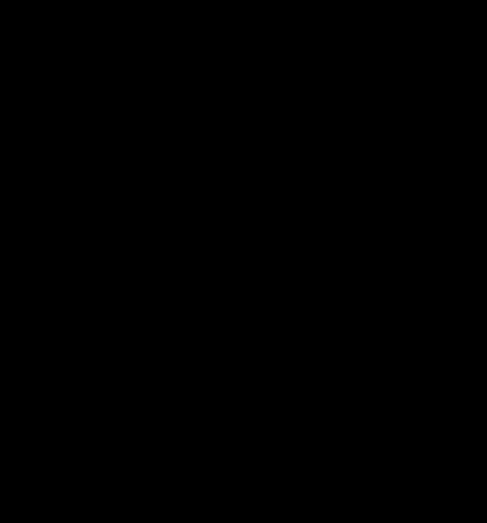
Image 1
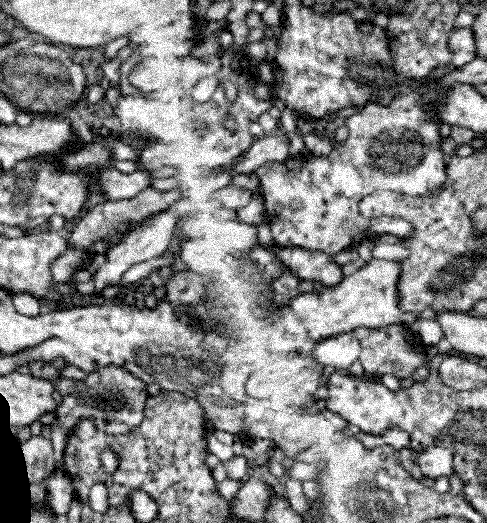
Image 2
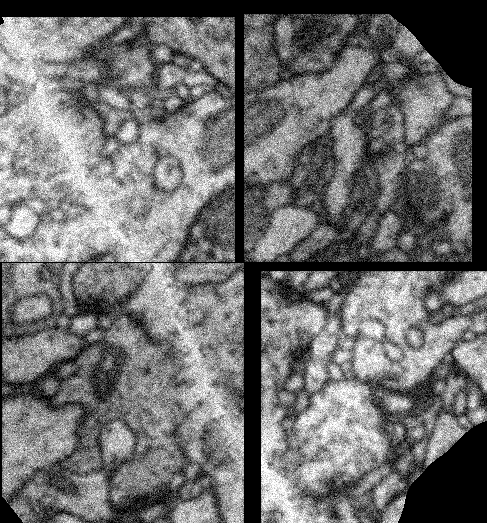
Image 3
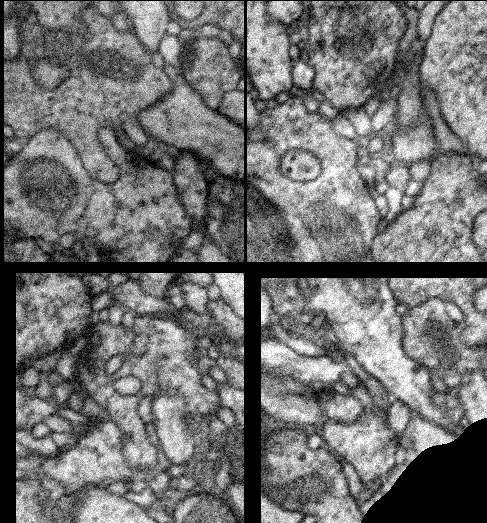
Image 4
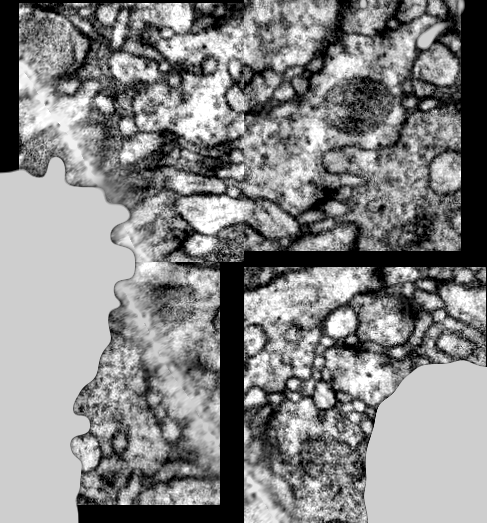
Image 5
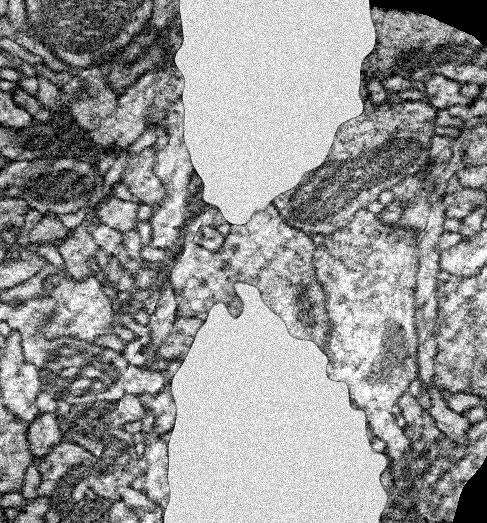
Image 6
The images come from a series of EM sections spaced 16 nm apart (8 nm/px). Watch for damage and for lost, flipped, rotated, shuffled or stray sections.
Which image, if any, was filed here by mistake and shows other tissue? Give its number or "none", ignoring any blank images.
6

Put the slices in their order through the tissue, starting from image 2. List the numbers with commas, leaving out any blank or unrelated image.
2, 4, 3, 5

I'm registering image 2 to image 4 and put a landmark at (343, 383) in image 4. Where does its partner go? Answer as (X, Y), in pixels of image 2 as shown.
(84, 281)

